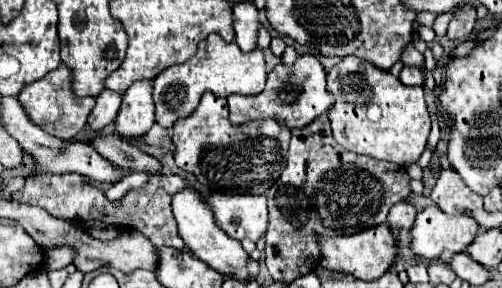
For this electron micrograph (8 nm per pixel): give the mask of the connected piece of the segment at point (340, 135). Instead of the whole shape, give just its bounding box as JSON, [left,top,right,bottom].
[328,55,430,167]

